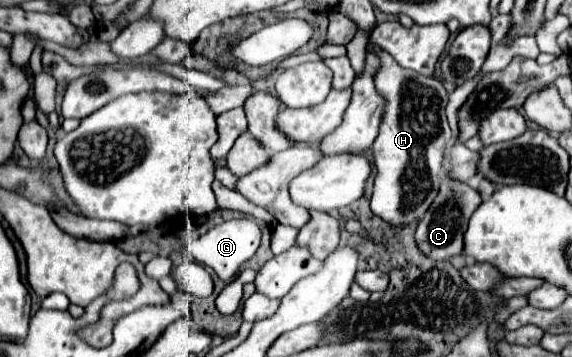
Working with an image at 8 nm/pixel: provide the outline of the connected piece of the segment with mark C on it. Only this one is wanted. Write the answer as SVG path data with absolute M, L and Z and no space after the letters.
M444 179L440 183L438 197L434 199L432 207L426 211L426 215L422 217L422 221L418 223L418 229L414 233L418 249L434 261L444 261L444 259L450 259L454 255L460 255L462 253L462 235L468 227L470 215L478 209L478 205L480 205L478 191L466 187L458 181Z

